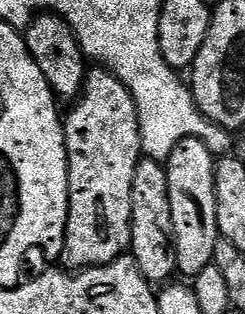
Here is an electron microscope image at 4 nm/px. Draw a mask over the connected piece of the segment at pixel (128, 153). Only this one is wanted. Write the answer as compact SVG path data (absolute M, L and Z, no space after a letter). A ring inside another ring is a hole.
M93 66L86 71L85 85L70 108L73 109L69 116L67 112L63 120L69 159L69 210L59 253L66 269L84 270L96 268L99 264L109 264L130 251L131 186L135 182L135 170L143 153L135 102L127 86L123 86L123 82L119 82L119 78L106 68Z

